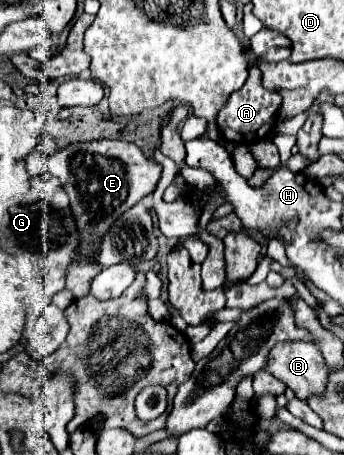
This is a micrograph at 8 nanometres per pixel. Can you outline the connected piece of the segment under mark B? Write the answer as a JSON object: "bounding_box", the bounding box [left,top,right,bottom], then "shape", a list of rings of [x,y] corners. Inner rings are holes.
{"bounding_box":[266,342,328,400],"shape":[[[278,342],[268,354],[266,370],[292,388],[302,400],[324,392],[328,370],[320,350],[312,342]]]}

